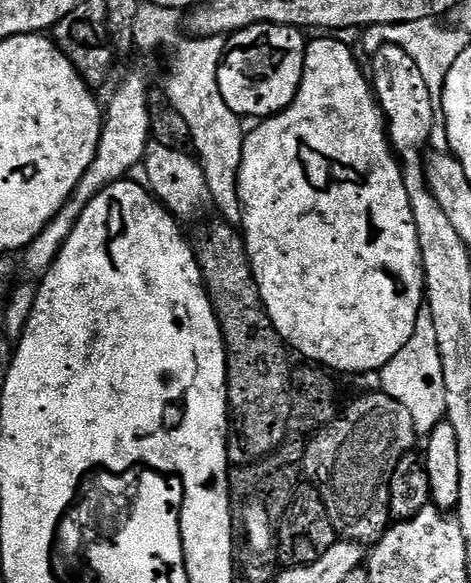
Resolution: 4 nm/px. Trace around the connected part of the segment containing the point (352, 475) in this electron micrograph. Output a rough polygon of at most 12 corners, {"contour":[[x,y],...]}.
{"contour":[[365,394],[308,439],[305,474],[344,541],[391,525],[411,412]]}

